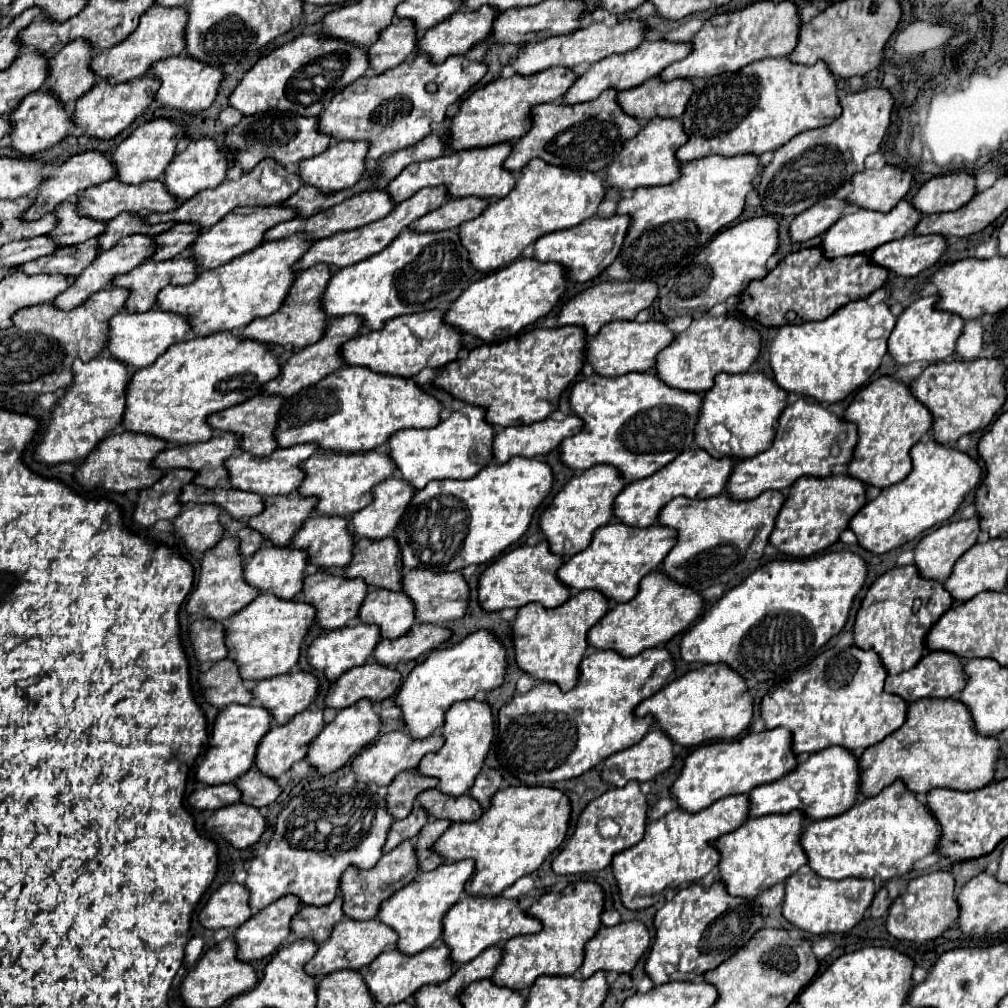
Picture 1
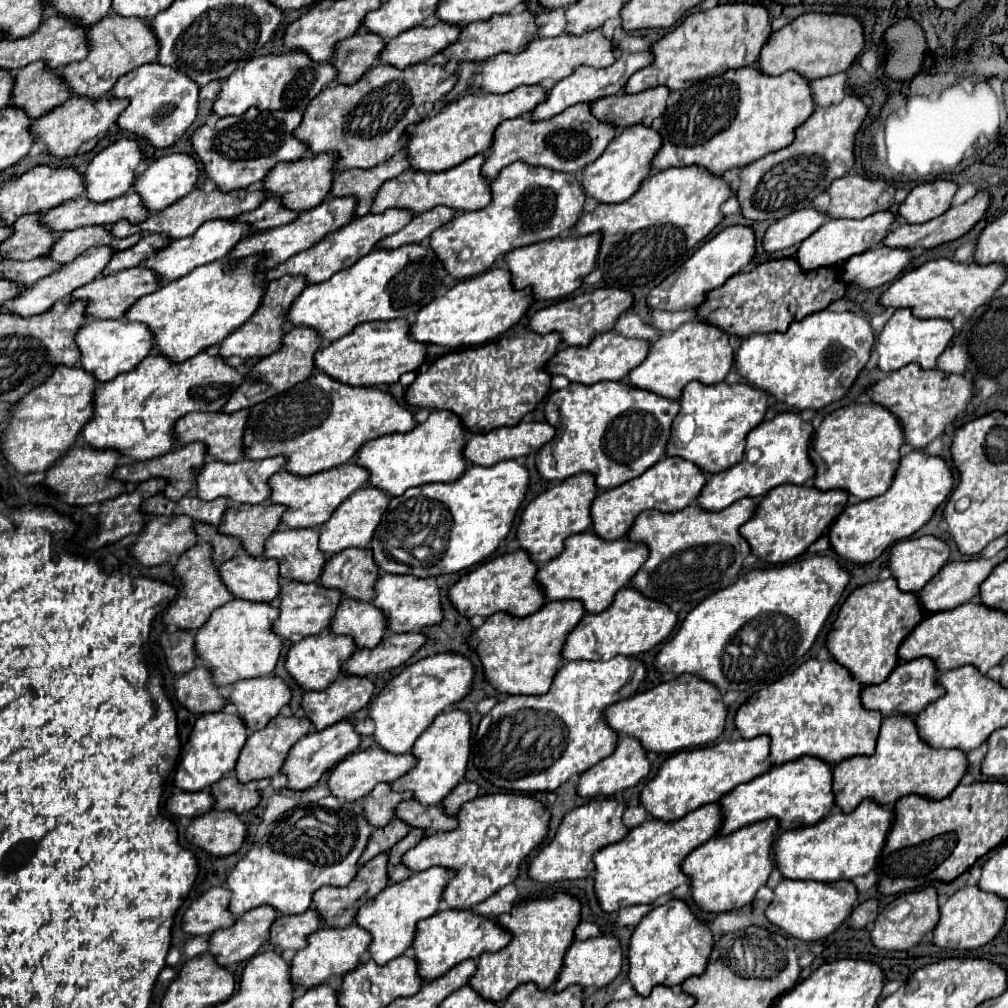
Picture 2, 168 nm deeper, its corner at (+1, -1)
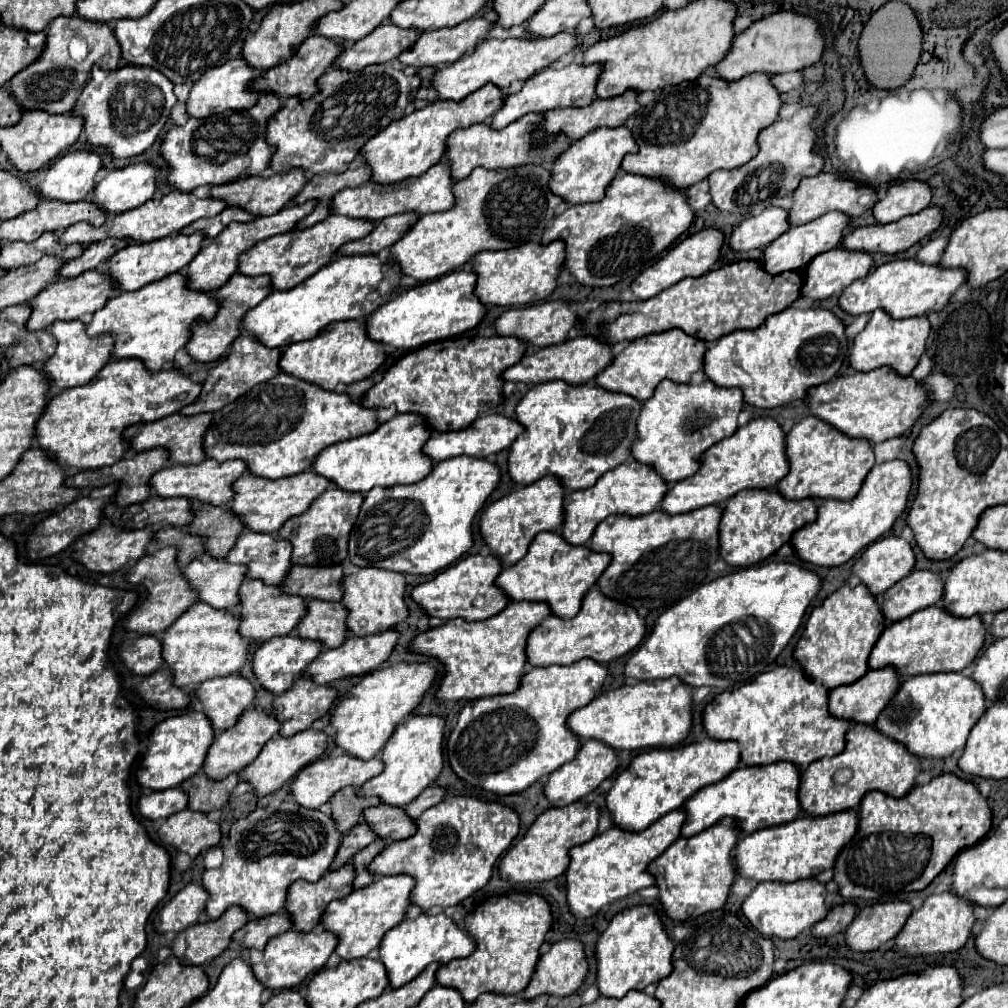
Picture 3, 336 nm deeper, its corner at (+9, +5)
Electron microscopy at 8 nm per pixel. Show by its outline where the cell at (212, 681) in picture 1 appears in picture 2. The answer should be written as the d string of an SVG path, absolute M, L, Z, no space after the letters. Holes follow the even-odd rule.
M202 665L176 679L174 695L176 701L192 713L212 713L220 711L224 705L218 687L210 681L210 671Z

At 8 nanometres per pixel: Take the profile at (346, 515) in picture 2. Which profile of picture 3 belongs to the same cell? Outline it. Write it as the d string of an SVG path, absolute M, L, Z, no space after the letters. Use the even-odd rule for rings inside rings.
M336 487L326 489L306 513L288 519L278 531L280 539L290 539L294 545L292 563L298 565L328 565L342 563L348 557L348 537L354 527L354 519L358 519L358 511L362 507L362 495L350 491L338 491Z

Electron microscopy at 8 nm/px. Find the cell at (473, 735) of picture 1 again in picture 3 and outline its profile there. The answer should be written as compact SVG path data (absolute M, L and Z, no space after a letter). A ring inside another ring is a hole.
M410 715L406 721L402 721L382 749L382 761L386 765L384 771L366 781L358 793L366 797L378 795L384 803L396 807L406 807L412 803L428 785L436 781L444 769L444 727L446 721L438 715Z

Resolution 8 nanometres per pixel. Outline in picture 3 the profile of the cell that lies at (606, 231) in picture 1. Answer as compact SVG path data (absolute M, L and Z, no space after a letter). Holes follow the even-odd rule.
M564 241L544 243L524 243L514 249L504 251L482 251L474 257L476 265L472 271L478 275L476 295L486 305L530 305L548 299L556 289L558 275L564 267L566 245Z

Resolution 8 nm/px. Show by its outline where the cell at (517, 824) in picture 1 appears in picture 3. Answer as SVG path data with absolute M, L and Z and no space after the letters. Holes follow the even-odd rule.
M448 795L442 803L426 809L416 823L418 831L410 839L390 843L374 857L368 869L376 875L412 875L416 887L410 899L422 909L460 905L464 899L480 891L492 879L496 861L520 831L516 809L498 801L484 801L468 795Z

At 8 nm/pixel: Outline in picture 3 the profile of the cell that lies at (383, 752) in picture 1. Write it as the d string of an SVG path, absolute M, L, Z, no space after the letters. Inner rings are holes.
M326 755L310 765L306 765L296 777L294 777L294 783L292 783L292 795L296 797L296 801L302 805L302 807L314 807L318 809L320 805L328 803L330 801L330 795L334 795L336 791L340 791L342 787L362 787L362 783L366 783L368 779L372 779L374 775L382 773L382 761L380 757L374 757L374 759L354 759L352 755Z

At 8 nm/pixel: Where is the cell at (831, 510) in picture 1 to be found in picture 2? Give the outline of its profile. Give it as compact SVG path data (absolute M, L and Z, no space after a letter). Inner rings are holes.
M778 485L758 503L752 519L740 527L740 533L748 541L754 557L780 565L802 555L828 529L834 517L842 513L846 499L846 491L818 491L816 487Z

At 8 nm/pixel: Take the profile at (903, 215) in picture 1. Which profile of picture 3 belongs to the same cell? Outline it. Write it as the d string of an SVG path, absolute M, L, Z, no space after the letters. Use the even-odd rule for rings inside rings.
M830 211L830 213L810 221L806 225L790 227L784 235L780 235L776 241L772 241L764 249L764 257L762 257L764 269L768 273L772 273L772 275L778 275L778 273L784 273L784 271L800 271L800 269L804 269L810 263L810 259L814 259L816 255L838 247L842 243L846 227L850 227L850 217L842 215L840 211Z

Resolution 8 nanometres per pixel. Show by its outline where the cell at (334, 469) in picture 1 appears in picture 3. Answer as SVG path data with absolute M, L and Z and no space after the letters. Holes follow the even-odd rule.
M310 471L286 477L286 479L258 479L246 473L234 483L236 495L228 505L228 509L240 515L242 523L246 523L248 529L260 531L260 533L276 533L278 527L286 523L286 519L292 519L294 515L302 515L302 511L310 507L312 499L318 499L318 495L322 495L326 487L330 487L330 483L326 483L322 475L310 475Z

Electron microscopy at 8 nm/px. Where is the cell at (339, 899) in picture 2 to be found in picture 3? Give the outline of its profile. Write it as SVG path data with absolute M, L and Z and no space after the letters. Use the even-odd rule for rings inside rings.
M348 863L336 871L328 871L318 883L296 881L288 889L286 911L298 931L312 931L322 921L322 913L334 899L344 899L354 891L354 865Z

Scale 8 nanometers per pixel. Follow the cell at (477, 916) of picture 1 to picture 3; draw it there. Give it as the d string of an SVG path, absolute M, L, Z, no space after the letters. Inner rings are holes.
M422 913L416 919L404 919L398 927L390 929L382 943L380 943L380 961L388 969L388 979L390 987L402 987L410 979L414 979L418 973L422 973L432 961L448 963L458 957L468 957L476 949L474 939L460 929L448 915L438 913L438 915L426 915Z

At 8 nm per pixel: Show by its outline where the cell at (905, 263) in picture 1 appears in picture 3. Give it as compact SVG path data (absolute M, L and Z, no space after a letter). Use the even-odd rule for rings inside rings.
M844 247L830 249L822 255L816 255L806 267L802 295L812 299L838 295L846 289L846 285L866 277L872 267L874 257L866 251L846 251Z

